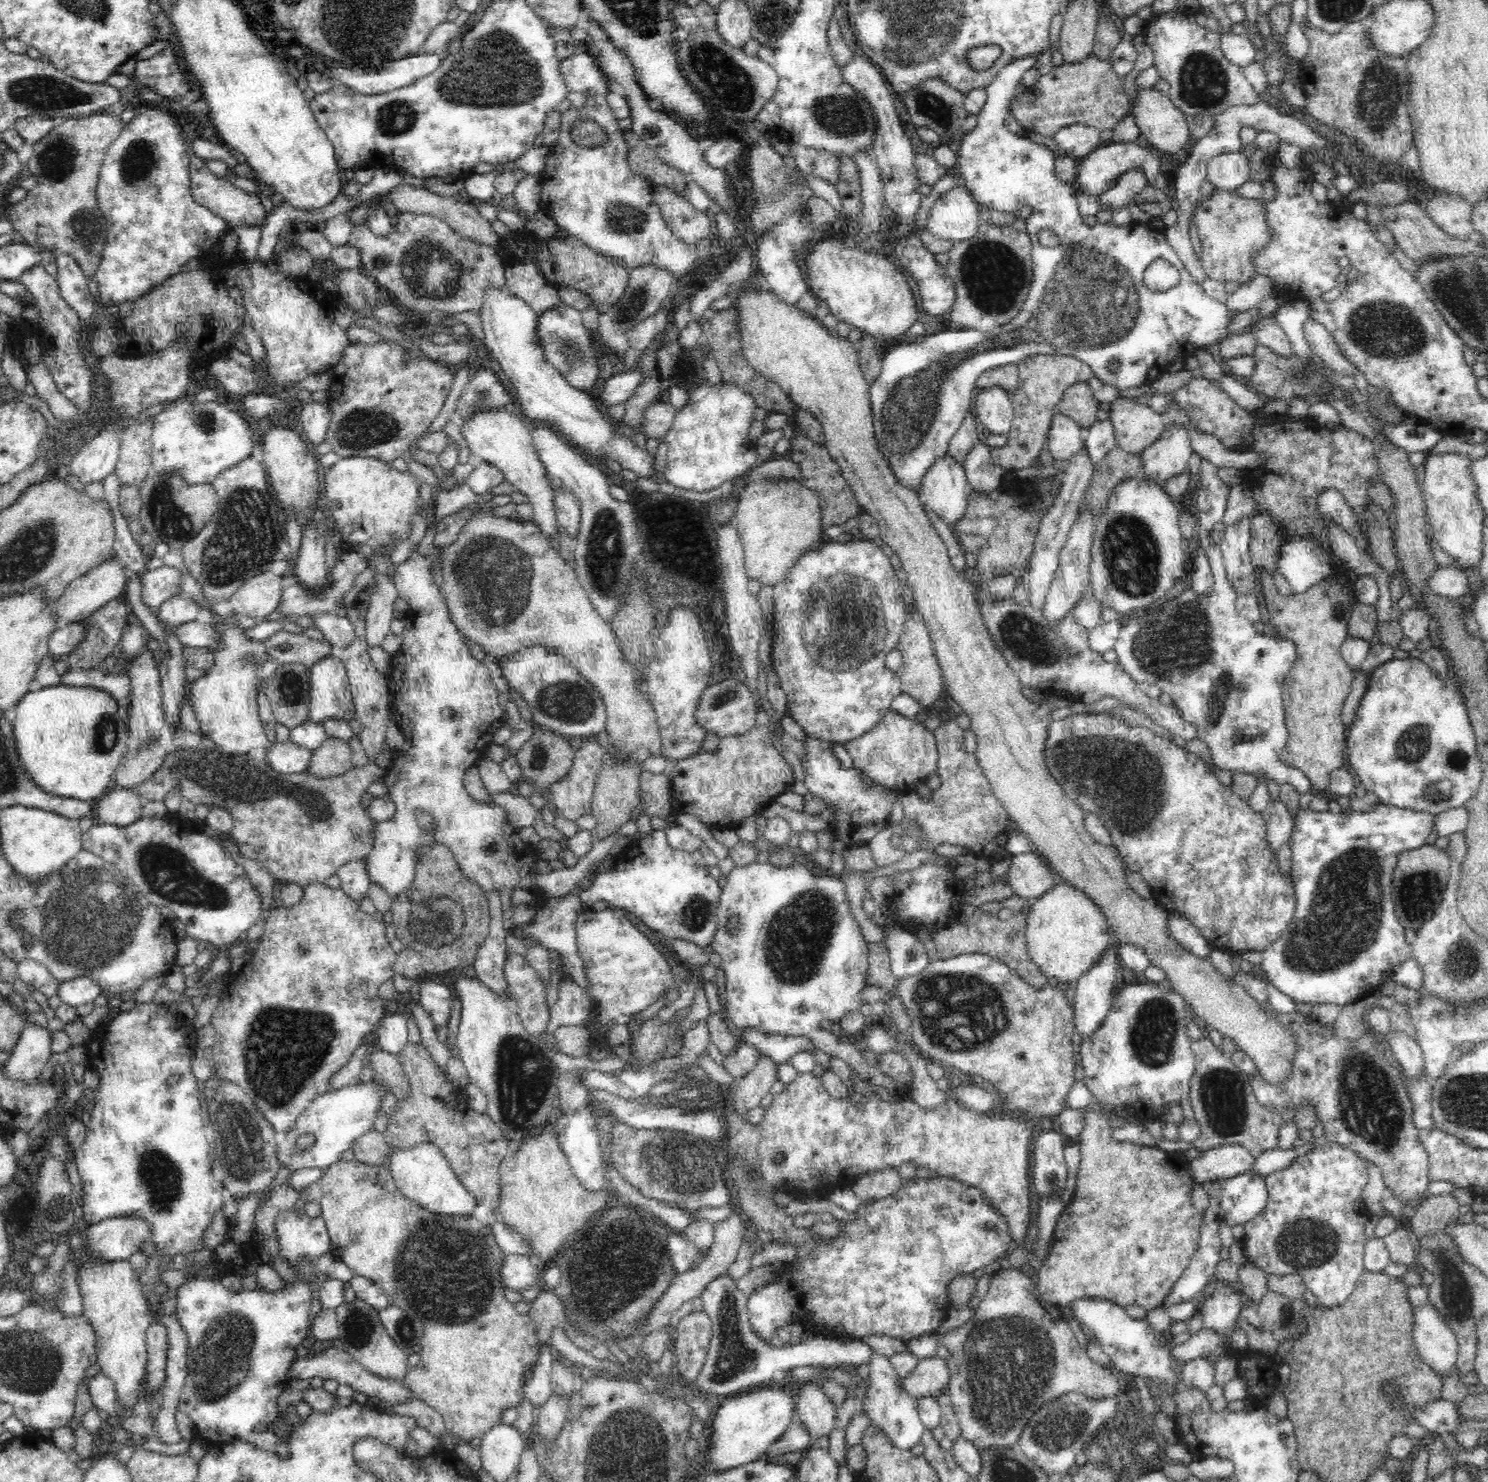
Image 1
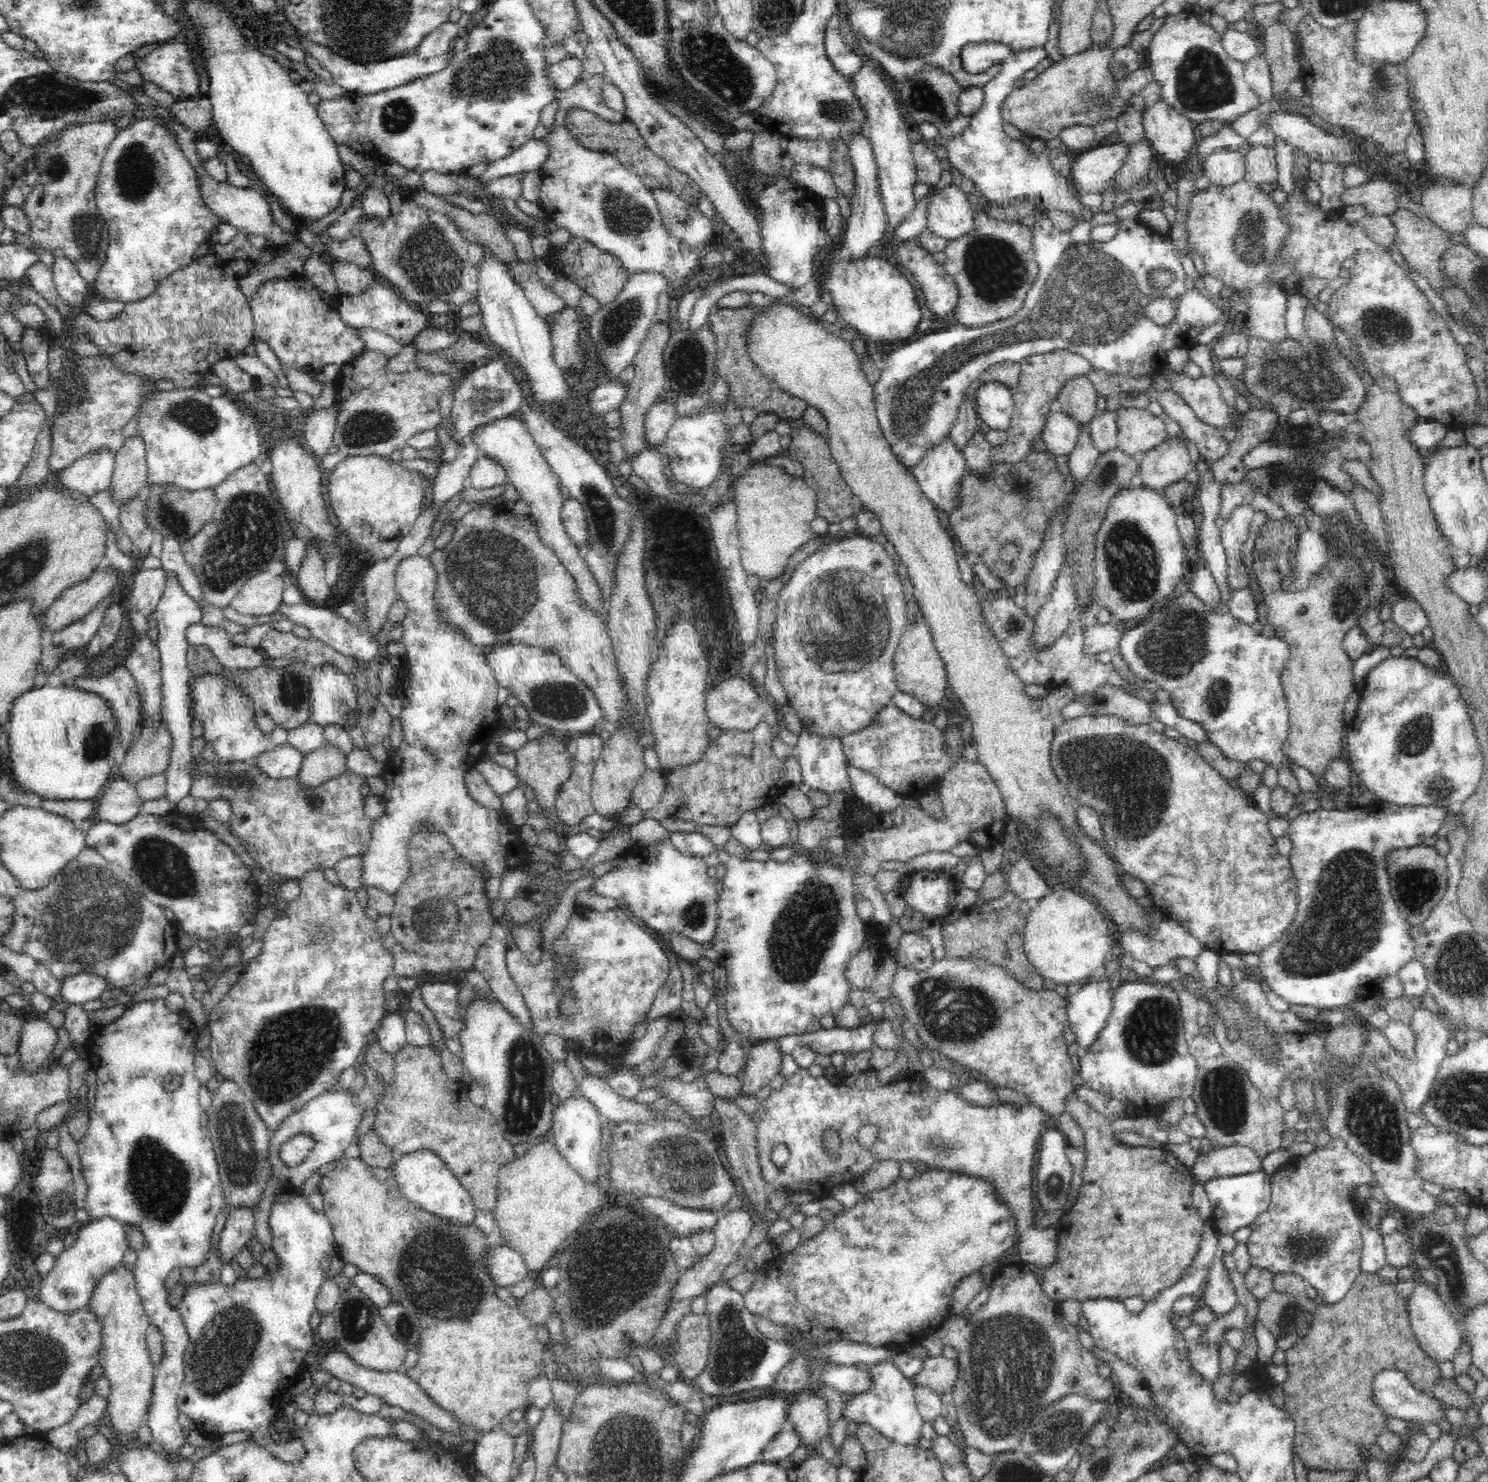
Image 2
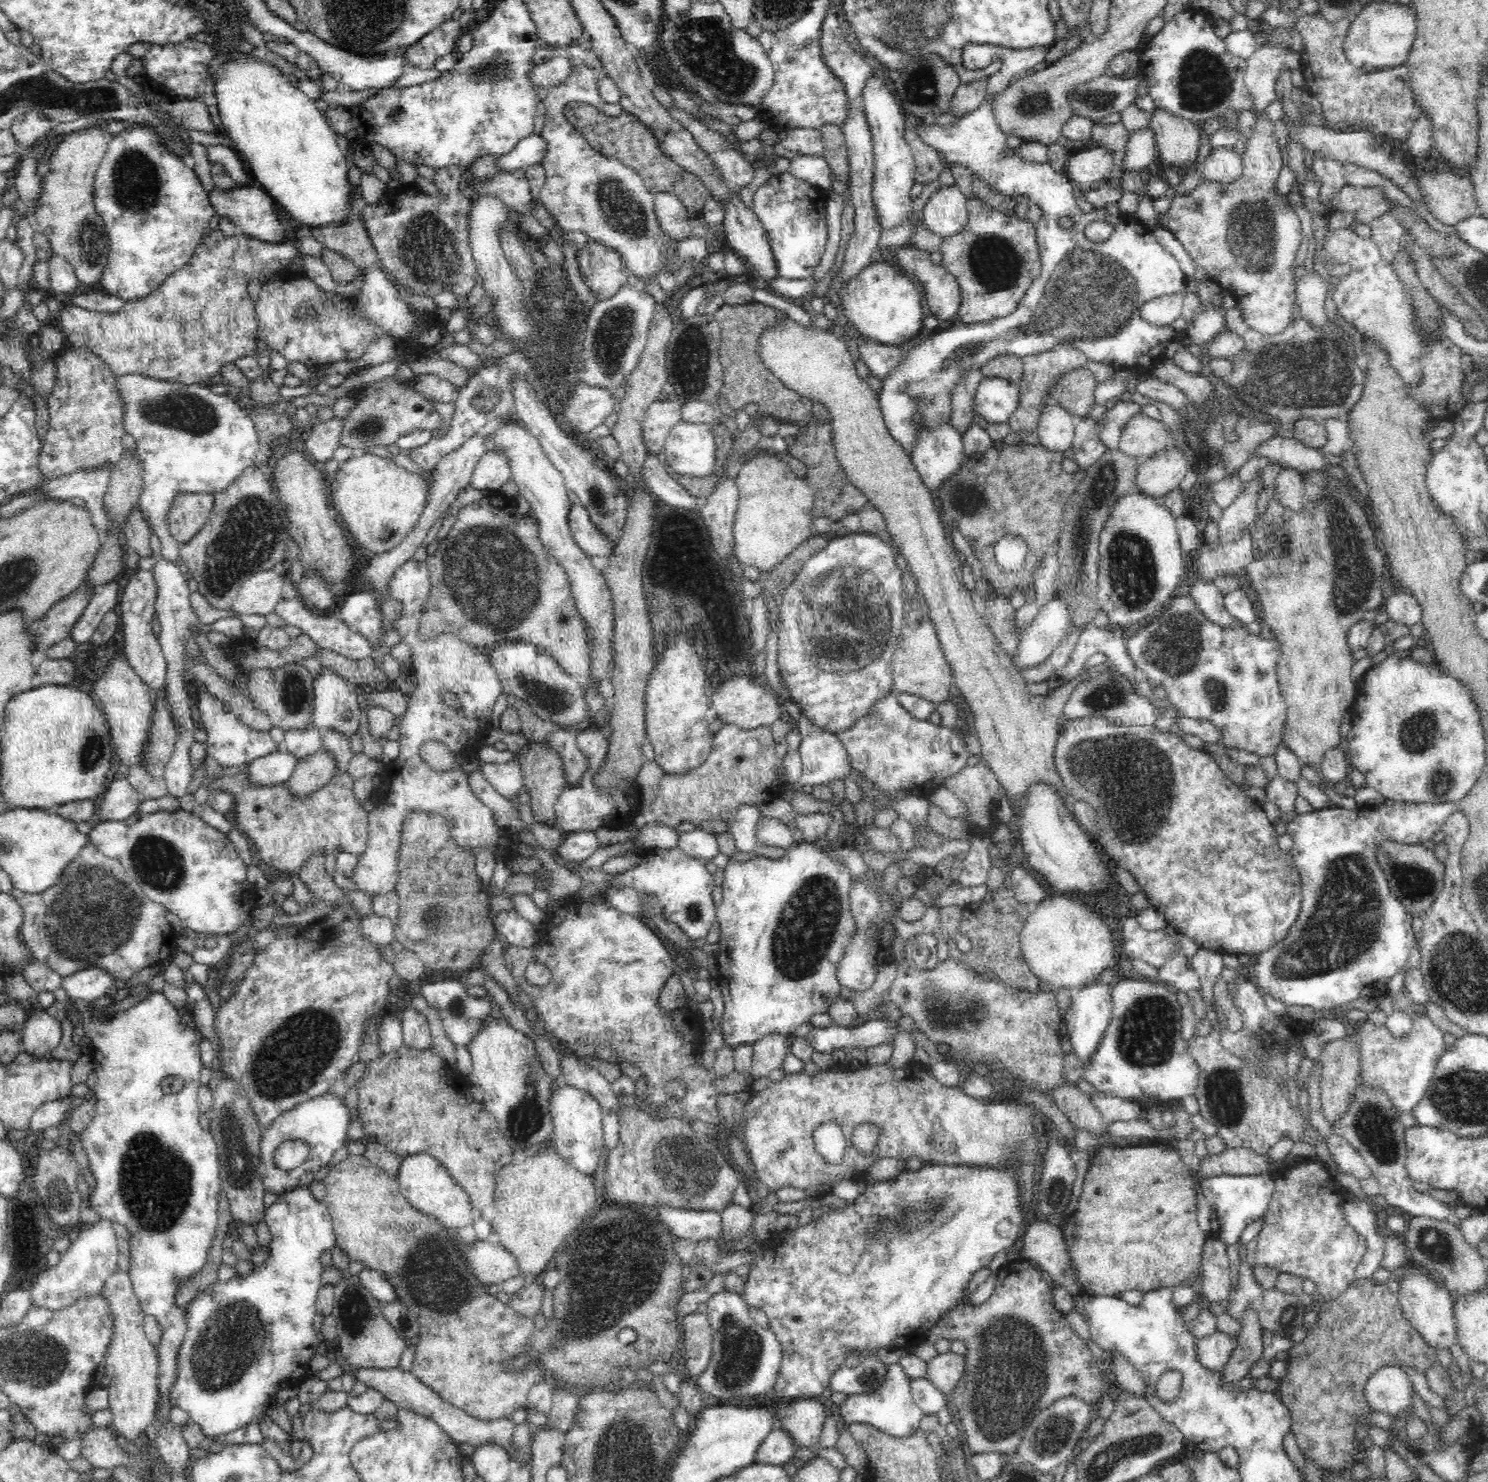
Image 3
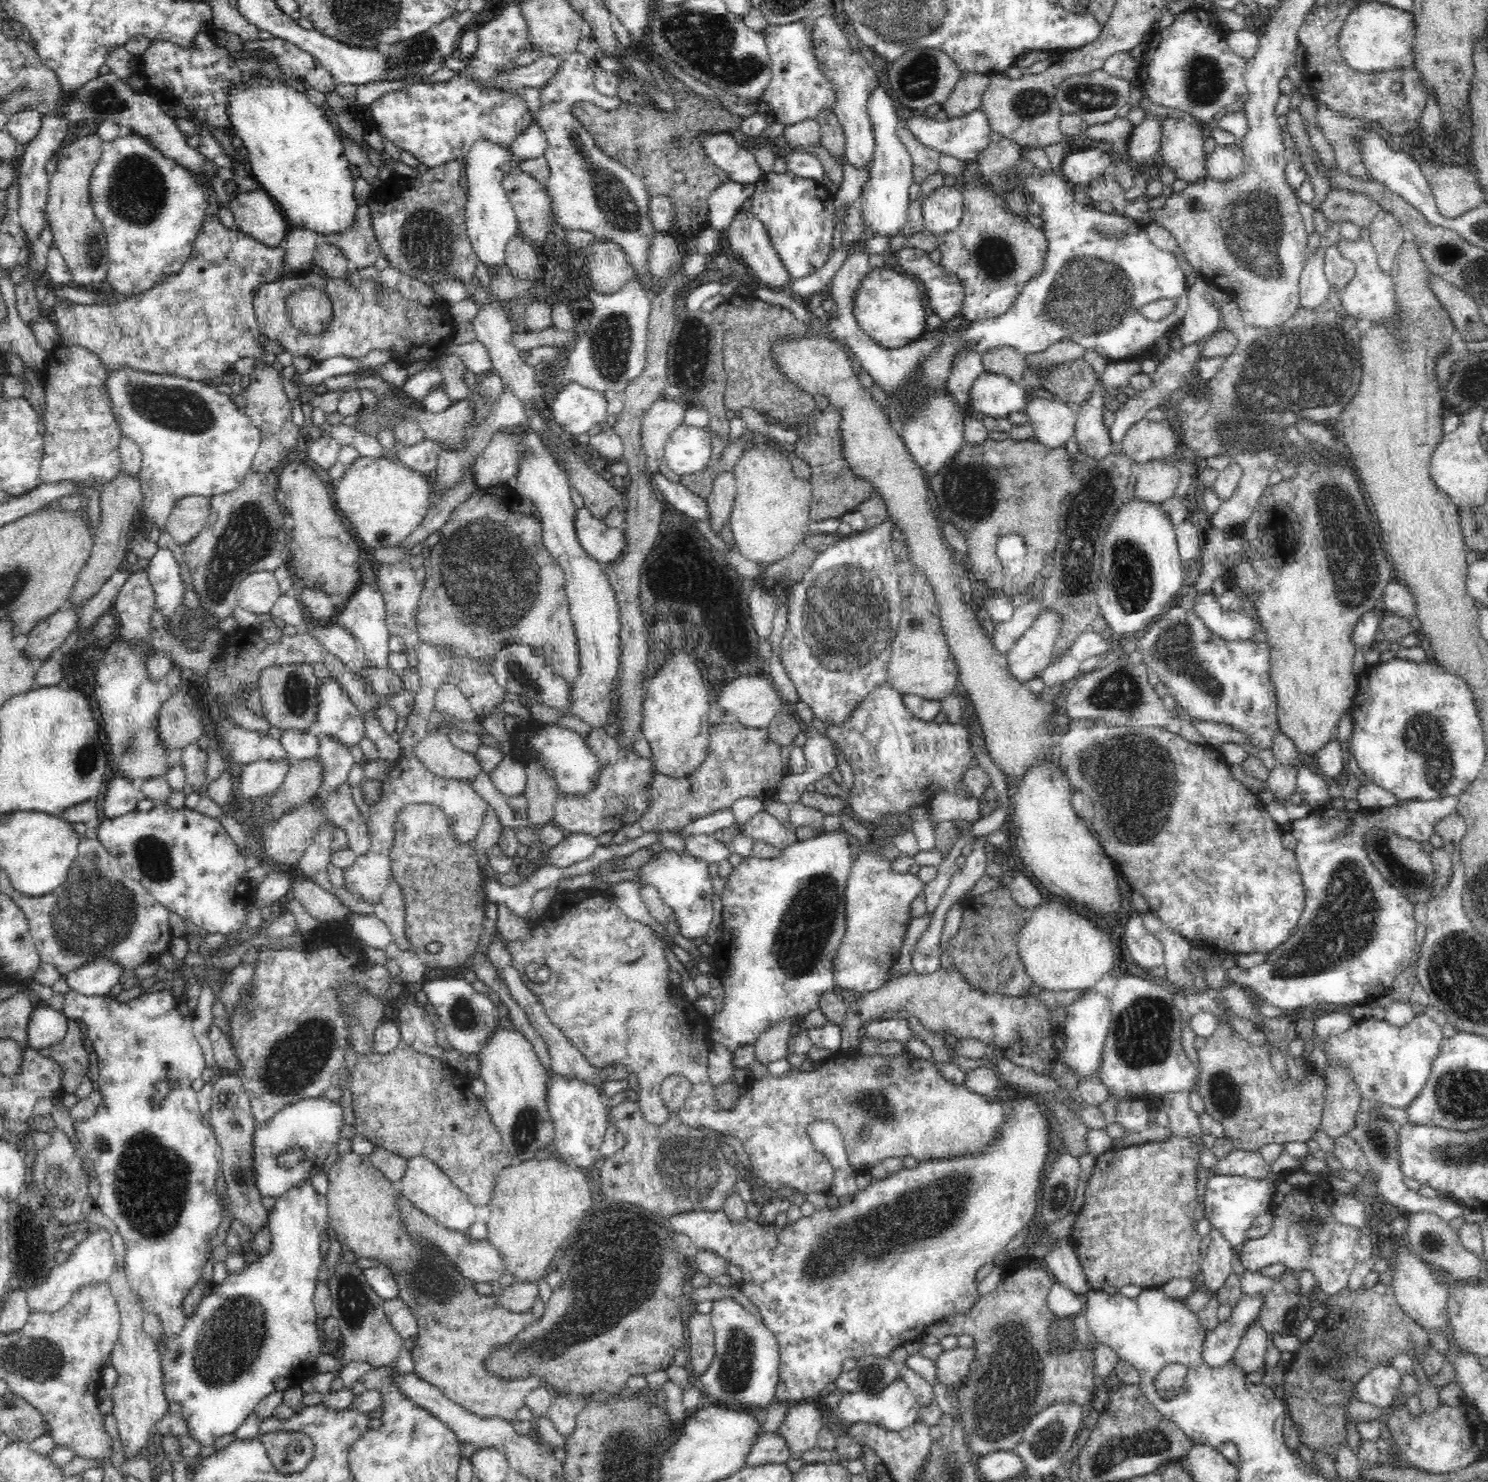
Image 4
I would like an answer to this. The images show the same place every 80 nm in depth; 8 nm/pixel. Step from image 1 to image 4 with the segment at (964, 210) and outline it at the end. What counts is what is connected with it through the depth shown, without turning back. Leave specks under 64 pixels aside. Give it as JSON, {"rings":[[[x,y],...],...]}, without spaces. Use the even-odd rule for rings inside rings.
{"rings":[[[942,186],[922,198],[923,230],[940,235],[956,228],[962,220],[962,191],[958,186]]]}

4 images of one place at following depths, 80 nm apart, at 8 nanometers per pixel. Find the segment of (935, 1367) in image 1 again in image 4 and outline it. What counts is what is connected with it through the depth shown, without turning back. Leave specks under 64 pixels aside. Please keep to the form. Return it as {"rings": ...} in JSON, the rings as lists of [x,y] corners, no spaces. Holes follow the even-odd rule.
{"rings":[[[961,1348],[945,1351],[936,1360],[936,1381],[946,1388],[965,1381],[974,1361],[976,1349]]]}

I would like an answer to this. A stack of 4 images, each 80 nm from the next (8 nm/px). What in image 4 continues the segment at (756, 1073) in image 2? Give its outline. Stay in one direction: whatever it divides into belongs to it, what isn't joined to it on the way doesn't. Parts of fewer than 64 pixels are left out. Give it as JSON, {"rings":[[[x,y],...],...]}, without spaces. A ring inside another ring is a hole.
{"rings":[[[778,1020],[778,1024],[762,1032],[755,1042],[755,1059],[766,1065],[787,1058],[791,1037],[797,1029],[796,1020]]]}

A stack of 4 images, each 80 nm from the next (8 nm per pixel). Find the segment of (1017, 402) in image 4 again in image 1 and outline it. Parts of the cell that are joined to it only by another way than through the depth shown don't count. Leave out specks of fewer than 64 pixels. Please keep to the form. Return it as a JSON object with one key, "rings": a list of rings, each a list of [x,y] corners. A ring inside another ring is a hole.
{"rings":[[[998,385],[977,390],[974,394],[977,422],[992,434],[1007,436],[1010,433],[1014,415],[1010,395]]]}

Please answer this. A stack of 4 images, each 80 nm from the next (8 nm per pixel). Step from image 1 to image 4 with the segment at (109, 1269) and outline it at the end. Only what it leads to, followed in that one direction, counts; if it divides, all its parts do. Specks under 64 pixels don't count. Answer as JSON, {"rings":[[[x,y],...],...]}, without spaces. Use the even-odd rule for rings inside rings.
{"rings":[[[115,1268],[109,1278],[112,1296],[116,1299],[121,1316],[120,1338],[112,1354],[110,1365],[116,1371],[118,1380],[111,1389],[113,1415],[116,1419],[118,1438],[122,1440],[122,1448],[126,1456],[136,1457],[138,1450],[147,1446],[152,1426],[162,1419],[169,1410],[169,1403],[163,1390],[163,1373],[159,1344],[144,1331],[144,1309],[138,1297],[132,1292],[125,1269]]]}

